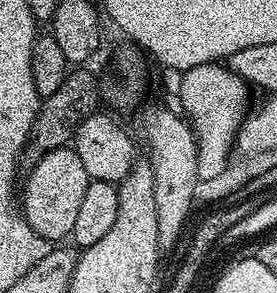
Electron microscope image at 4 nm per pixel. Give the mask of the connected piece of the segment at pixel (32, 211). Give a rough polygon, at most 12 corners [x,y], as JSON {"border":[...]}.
{"border":[[74,147],[29,169],[21,212],[52,242],[70,237],[89,177]]}

